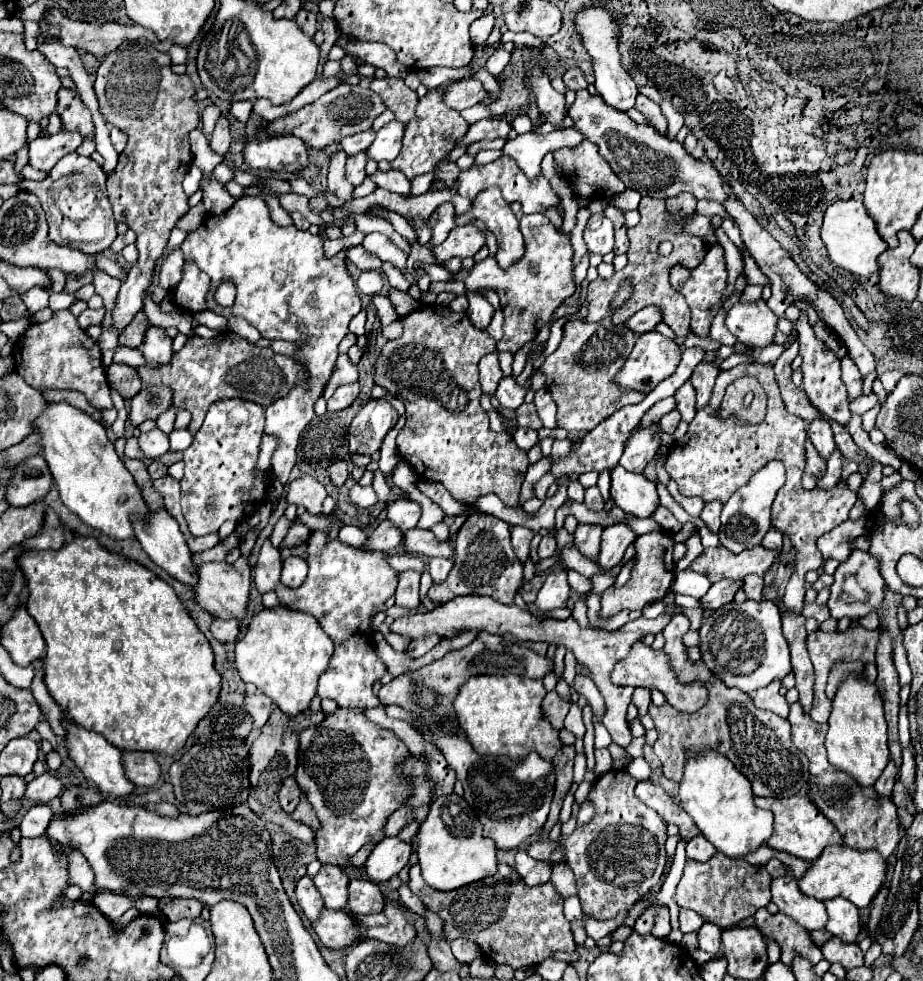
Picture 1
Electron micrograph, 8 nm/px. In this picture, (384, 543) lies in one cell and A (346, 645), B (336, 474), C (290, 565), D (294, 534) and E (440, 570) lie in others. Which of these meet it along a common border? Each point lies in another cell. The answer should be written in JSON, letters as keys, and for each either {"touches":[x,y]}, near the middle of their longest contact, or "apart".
{"A":{"touches":[373,551]},"B":"apart","C":"apart","D":"apart","E":"apart"}

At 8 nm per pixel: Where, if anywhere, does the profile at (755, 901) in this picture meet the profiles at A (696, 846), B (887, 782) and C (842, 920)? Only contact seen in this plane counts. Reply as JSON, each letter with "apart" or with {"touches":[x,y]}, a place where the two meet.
{"A":{"touches":[702,861]},"B":"apart","C":"apart"}

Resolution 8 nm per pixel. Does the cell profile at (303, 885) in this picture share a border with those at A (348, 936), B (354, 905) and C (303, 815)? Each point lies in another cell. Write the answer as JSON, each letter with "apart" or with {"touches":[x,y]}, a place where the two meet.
{"A":{"touches":[319,915]},"B":"apart","C":"apart"}

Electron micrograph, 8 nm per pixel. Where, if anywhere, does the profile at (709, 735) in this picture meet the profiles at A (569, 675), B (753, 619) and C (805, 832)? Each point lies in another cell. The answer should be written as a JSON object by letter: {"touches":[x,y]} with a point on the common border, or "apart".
{"A":"apart","B":{"touches":[723,681]},"C":{"touches":[776,797]}}

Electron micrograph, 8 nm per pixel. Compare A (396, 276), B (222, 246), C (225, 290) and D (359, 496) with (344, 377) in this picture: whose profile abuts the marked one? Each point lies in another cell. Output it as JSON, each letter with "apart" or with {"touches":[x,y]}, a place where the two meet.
{"A":"apart","B":{"touches":[331,375]},"C":"apart","D":"apart"}

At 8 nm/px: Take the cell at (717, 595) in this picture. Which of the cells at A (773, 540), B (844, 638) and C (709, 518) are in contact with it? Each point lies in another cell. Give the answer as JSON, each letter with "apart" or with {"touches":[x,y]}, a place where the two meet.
{"A":"apart","B":"apart","C":"apart"}

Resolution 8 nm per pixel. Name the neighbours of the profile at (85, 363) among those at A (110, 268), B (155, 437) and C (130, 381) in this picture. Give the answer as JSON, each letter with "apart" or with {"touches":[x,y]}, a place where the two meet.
{"A":"apart","B":"apart","C":{"touches":[107,378]}}

